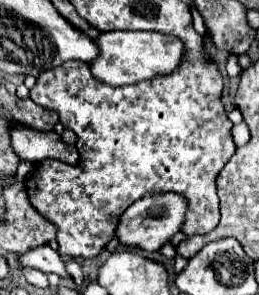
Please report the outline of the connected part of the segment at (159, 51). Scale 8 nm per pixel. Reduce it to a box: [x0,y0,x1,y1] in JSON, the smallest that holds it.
[89,31,183,87]

